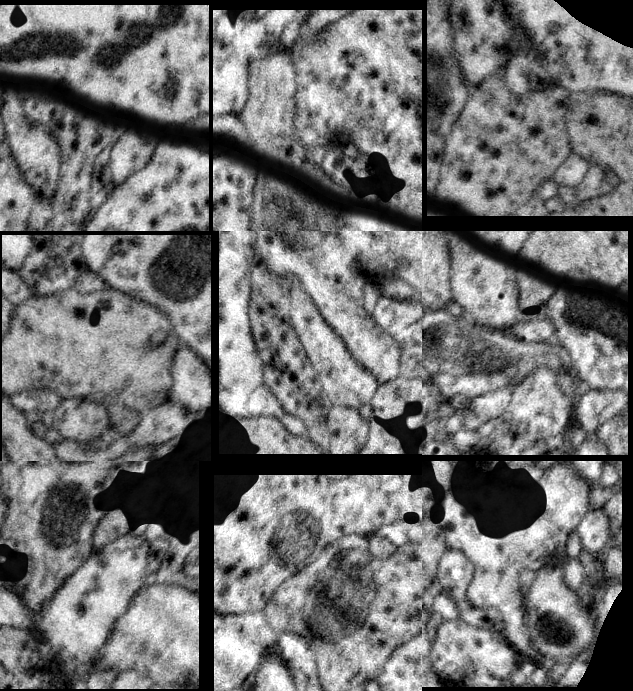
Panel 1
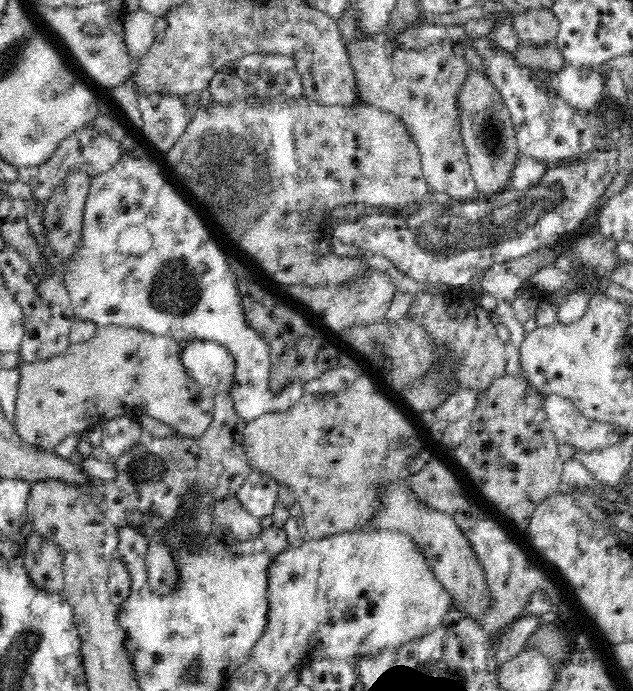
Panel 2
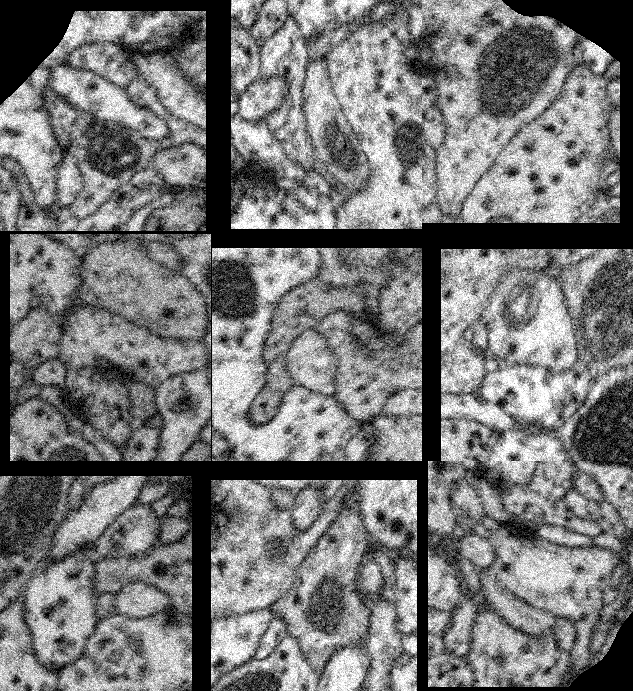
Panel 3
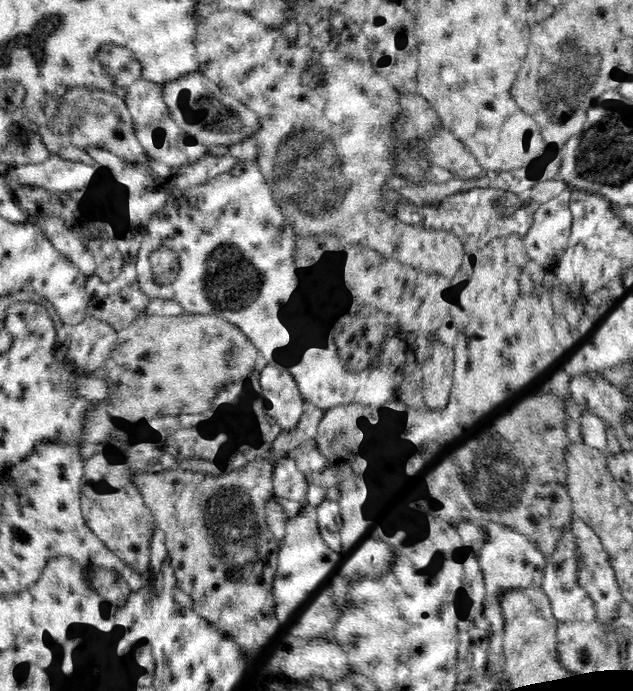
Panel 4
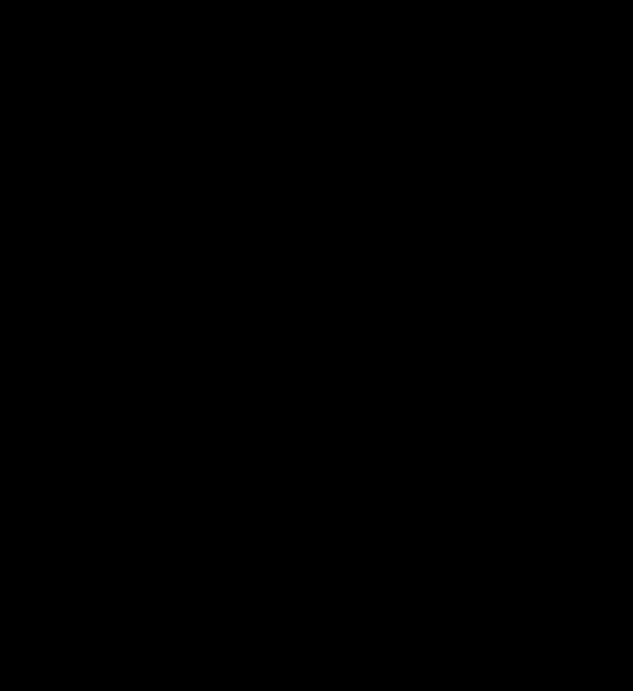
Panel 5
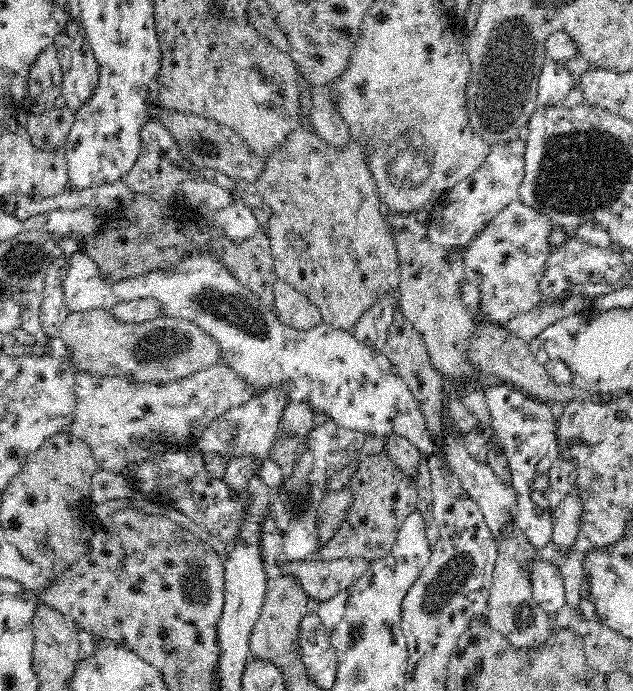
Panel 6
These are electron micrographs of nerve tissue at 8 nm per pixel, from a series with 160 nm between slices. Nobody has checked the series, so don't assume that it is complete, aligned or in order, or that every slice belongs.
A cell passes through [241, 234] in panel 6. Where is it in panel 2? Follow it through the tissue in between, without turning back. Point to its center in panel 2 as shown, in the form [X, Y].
[146, 260]

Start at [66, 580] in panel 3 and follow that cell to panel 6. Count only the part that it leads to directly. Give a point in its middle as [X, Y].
[317, 650]

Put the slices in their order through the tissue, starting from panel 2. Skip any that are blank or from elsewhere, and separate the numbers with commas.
2, 1, 4, 3, 6

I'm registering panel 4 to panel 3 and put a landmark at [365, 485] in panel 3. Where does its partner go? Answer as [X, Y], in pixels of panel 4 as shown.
[481, 353]

